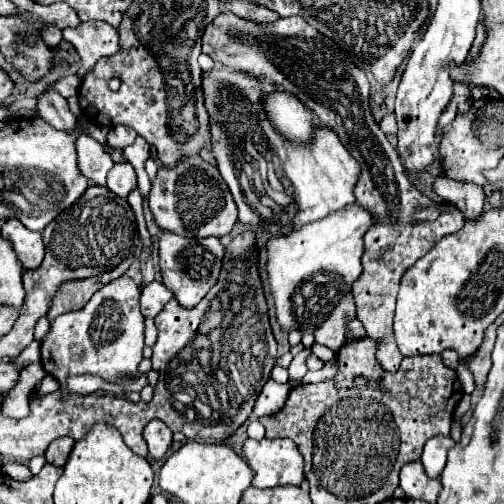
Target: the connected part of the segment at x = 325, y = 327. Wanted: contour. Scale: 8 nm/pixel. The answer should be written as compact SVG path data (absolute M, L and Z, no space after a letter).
M344 294L344 298L338 302L332 314L328 314L328 318L320 326L316 326L314 330L316 342L336 352L346 342L346 322L354 318L356 318L356 308L352 302L352 294Z

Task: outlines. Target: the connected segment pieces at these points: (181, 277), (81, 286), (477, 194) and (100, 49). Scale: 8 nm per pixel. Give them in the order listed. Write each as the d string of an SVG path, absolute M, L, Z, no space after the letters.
M162 232L158 240L158 258L162 270L162 284L174 294L174 298L184 306L196 306L204 294L216 284L224 256L224 246L218 238L190 238L172 232Z
M130 256L128 260L124 260L120 266L116 266L114 270L108 270L106 274L94 276L94 278L86 278L86 280L68 280L64 282L64 286L60 286L52 298L52 304L46 312L46 318L52 322L56 316L66 314L66 312L74 312L86 306L86 302L92 298L92 294L96 290L100 290L106 282L122 276L130 264L132 264L134 256Z
M436 178L432 184L432 190L458 206L466 222L478 220L484 212L484 190L476 184L466 184L450 178Z
M96 20L80 22L76 28L64 28L62 34L64 40L68 40L76 48L82 60L82 66L76 74L80 80L92 70L92 66L98 62L100 56L112 56L116 54L116 50L120 50L116 28L104 22L96 22Z

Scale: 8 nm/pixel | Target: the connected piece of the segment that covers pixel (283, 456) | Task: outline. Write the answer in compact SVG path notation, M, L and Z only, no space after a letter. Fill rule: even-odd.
M248 440L244 444L248 466L256 472L252 486L300 486L304 480L304 460L292 440Z

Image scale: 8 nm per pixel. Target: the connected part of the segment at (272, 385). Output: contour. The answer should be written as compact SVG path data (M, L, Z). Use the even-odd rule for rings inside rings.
M268 380L264 384L264 390L260 392L260 396L256 400L254 416L262 418L262 416L270 416L272 412L280 410L280 406L284 406L288 394L290 394L290 386L288 384L278 384L274 380Z

